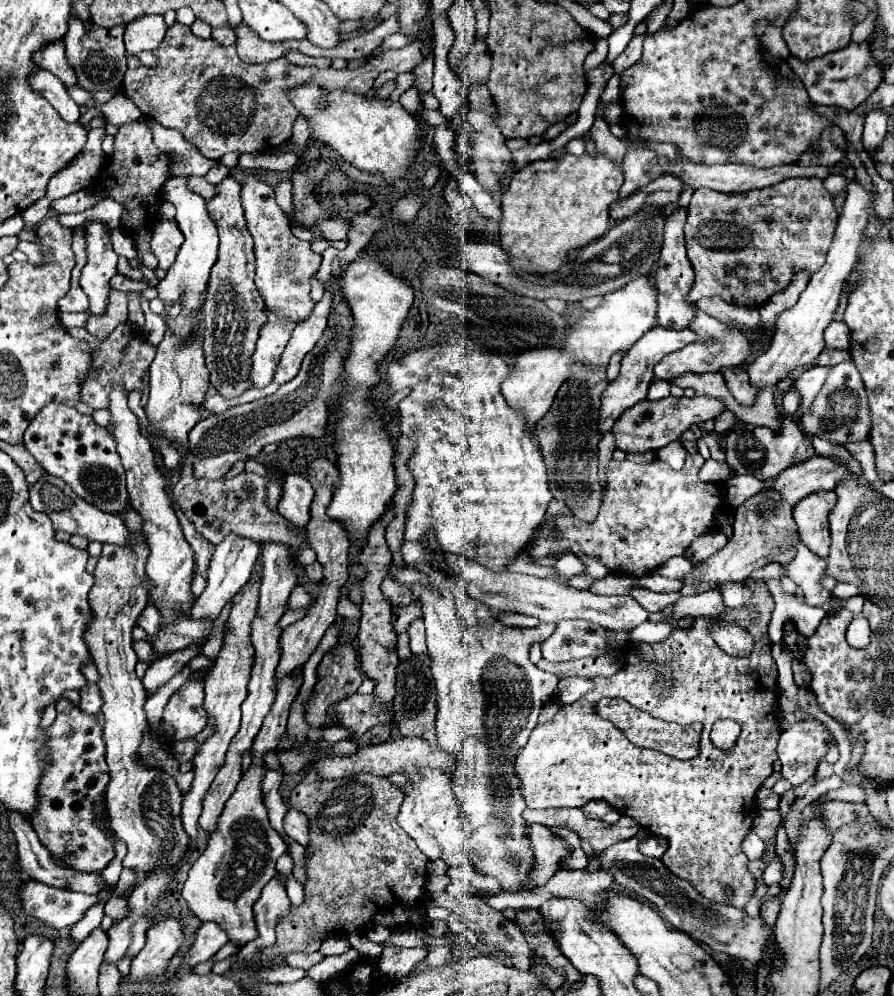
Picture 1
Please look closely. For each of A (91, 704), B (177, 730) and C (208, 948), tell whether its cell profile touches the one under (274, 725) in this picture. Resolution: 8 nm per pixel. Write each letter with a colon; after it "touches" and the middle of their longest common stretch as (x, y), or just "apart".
A: apart
B: apart
C: touches (218, 925)

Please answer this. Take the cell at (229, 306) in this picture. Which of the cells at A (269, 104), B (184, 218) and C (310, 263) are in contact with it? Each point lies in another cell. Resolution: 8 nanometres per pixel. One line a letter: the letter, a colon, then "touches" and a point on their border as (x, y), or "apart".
A: apart
B: touches (216, 252)
C: touches (253, 246)

